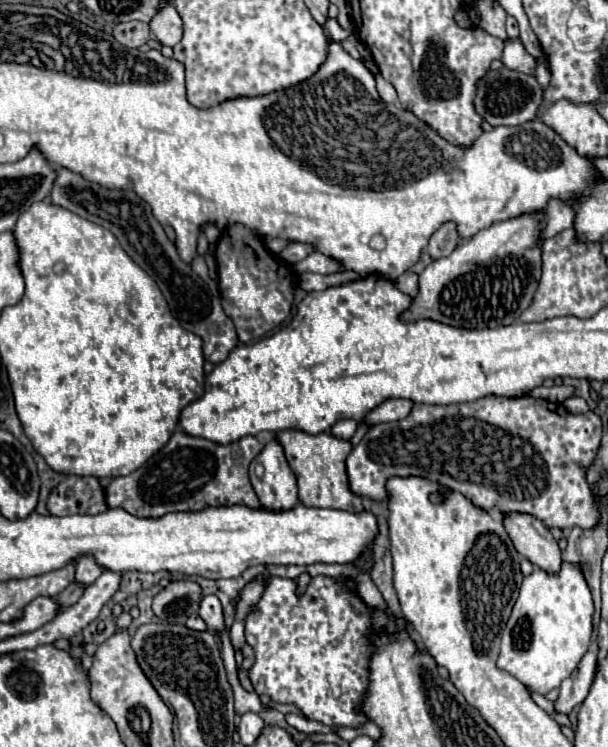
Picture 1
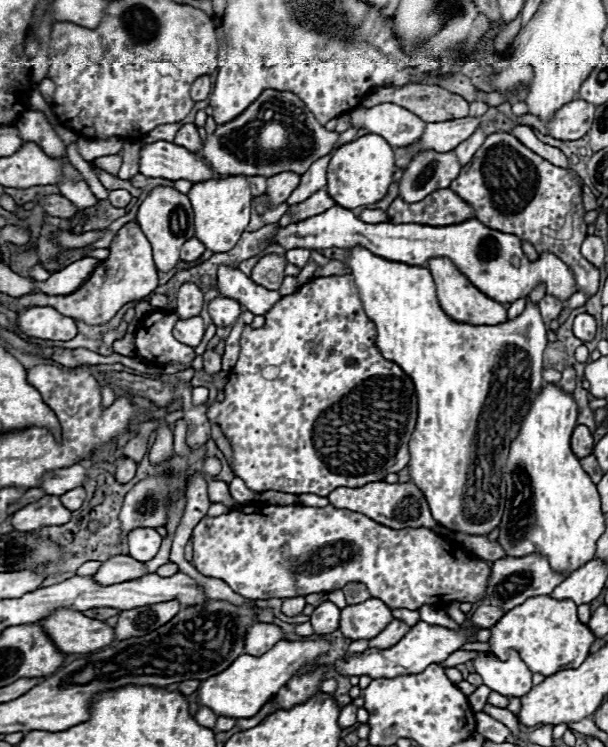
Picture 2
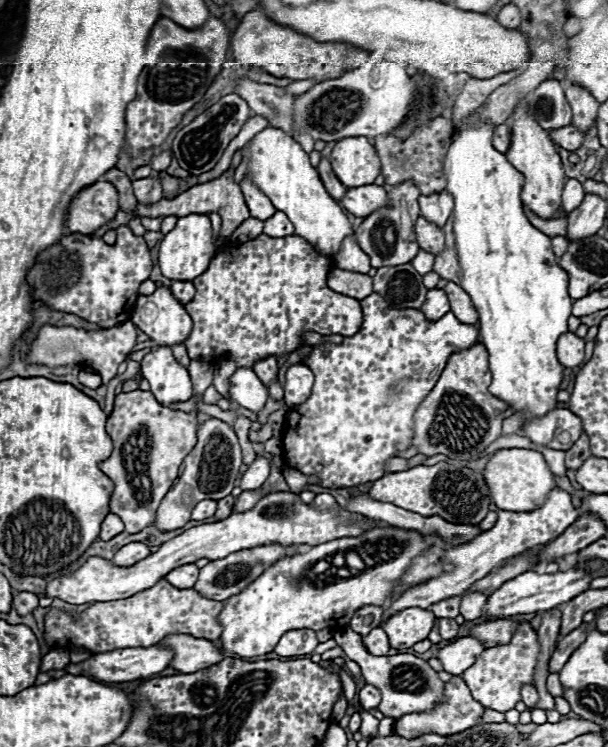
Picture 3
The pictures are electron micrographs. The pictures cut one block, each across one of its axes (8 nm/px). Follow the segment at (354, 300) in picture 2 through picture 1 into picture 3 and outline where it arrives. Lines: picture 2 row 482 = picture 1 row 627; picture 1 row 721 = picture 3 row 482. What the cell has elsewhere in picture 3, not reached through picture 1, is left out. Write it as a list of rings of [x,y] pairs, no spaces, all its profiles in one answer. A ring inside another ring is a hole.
[[[370,294],[360,300],[362,326],[354,336],[346,336],[340,344],[324,342],[312,346],[304,364],[314,372],[316,382],[306,402],[296,404],[286,418],[282,452],[284,460],[306,476],[316,476],[324,488],[352,488],[386,474],[386,462],[408,450],[414,430],[410,432],[410,416],[414,428],[414,412],[428,392],[438,382],[448,358],[478,342],[478,332],[472,324],[462,324],[452,312],[440,320],[428,320],[420,310],[392,308],[380,294]]]

